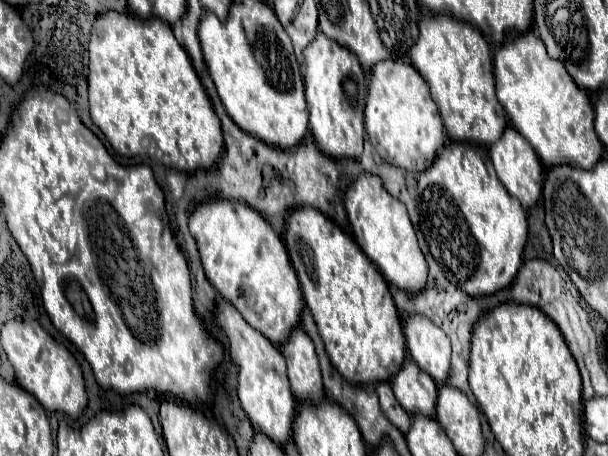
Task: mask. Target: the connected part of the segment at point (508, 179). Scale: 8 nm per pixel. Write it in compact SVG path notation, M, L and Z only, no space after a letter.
M506 127L500 141L490 145L490 159L494 163L500 183L506 187L506 191L512 197L516 197L524 209L534 207L540 197L540 191L542 191L544 167L536 155L536 151L532 151L532 145L528 145L528 141L514 127Z

